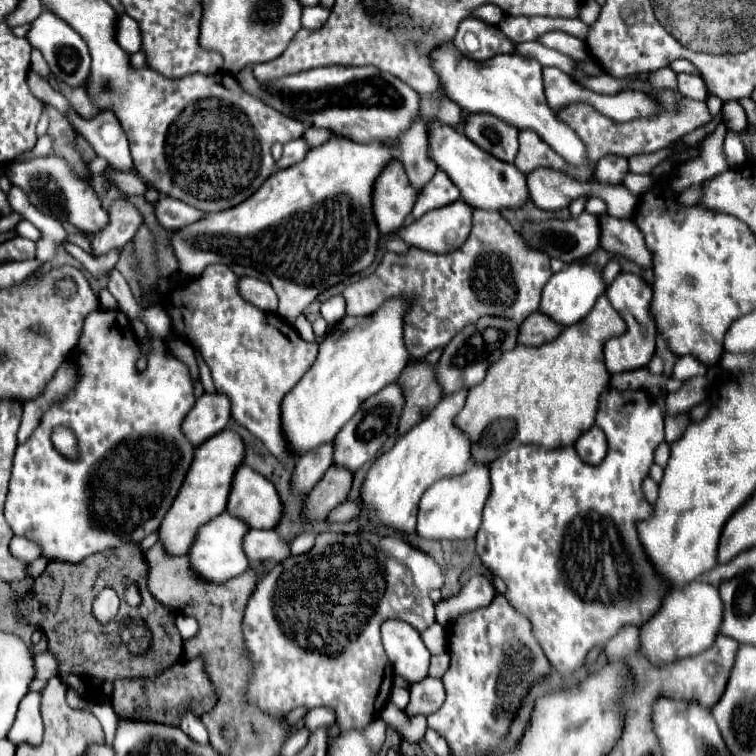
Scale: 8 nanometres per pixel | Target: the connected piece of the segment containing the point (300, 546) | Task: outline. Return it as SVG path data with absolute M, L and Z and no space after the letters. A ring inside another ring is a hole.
M303 532L303 534L299 534L293 542L291 542L291 554L305 554L305 552L309 552L311 548L313 548L313 544L315 544L315 534L311 534L311 532Z

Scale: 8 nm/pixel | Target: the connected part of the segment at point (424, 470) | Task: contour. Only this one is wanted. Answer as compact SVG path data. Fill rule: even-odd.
M467 390L443 396L437 408L423 422L413 426L405 436L399 436L395 446L373 462L359 490L359 504L369 524L393 526L393 530L405 534L415 532L415 518L423 492L437 480L459 476L469 468L469 438L453 424L455 414L465 404L465 396Z

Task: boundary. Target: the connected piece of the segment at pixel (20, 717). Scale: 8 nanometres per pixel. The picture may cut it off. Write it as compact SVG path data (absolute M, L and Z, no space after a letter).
M29 692L19 702L15 722L7 734L7 740L11 740L15 746L23 742L37 746L43 742L44 725L39 712L39 702L41 702L39 692Z

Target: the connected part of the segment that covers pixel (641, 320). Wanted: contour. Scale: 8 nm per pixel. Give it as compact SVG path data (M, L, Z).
M621 272L613 284L607 288L607 298L613 304L613 308L621 314L621 318L627 324L627 332L619 338L611 338L605 344L605 366L609 374L625 372L625 370L635 370L643 368L649 364L653 352L655 352L655 338L657 338L657 328L655 320L651 316L651 300L653 300L653 290L641 280L637 274L625 274Z

